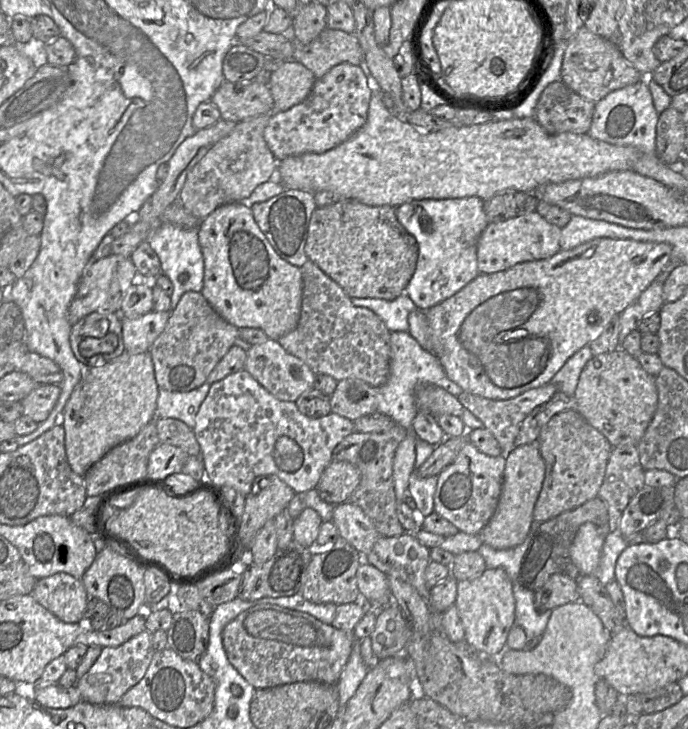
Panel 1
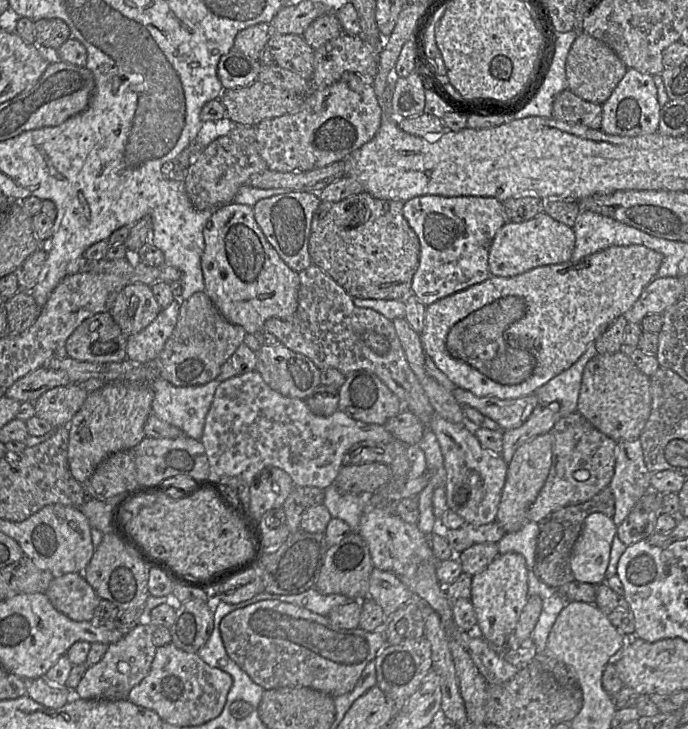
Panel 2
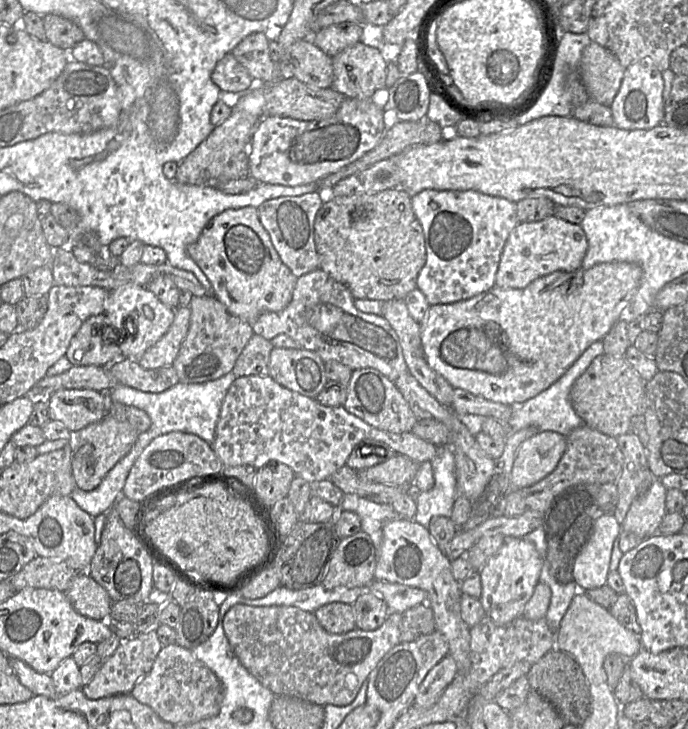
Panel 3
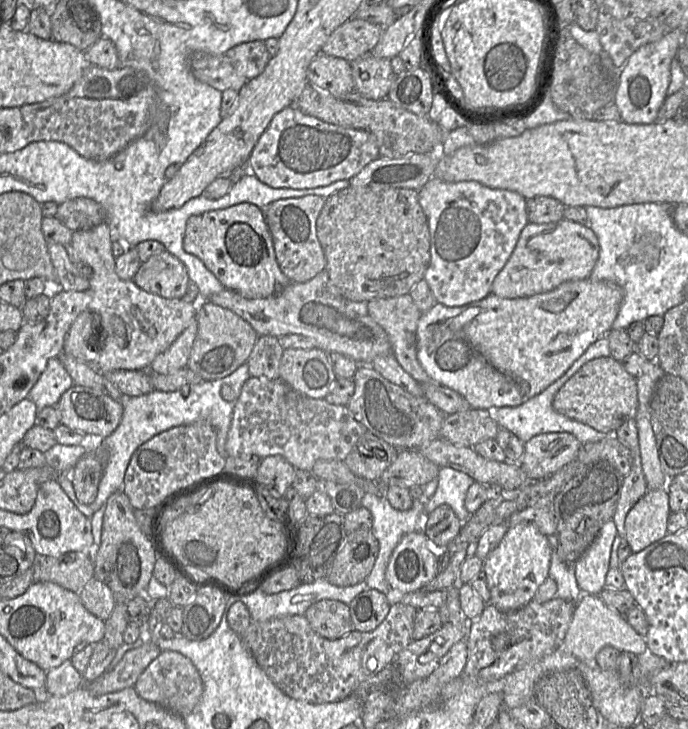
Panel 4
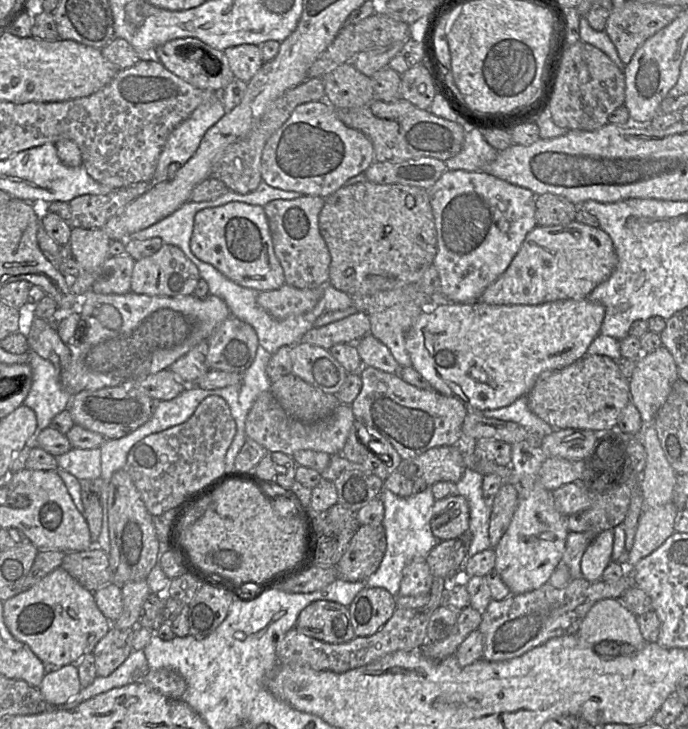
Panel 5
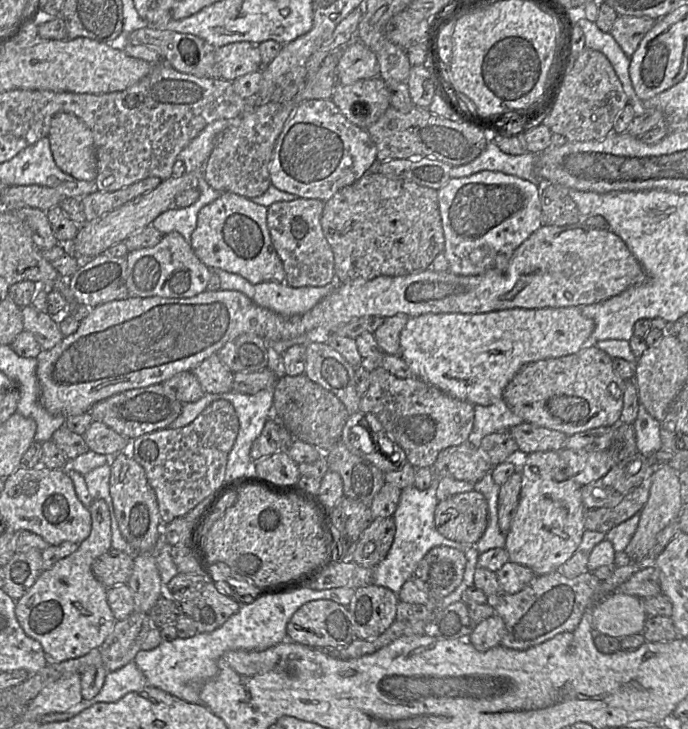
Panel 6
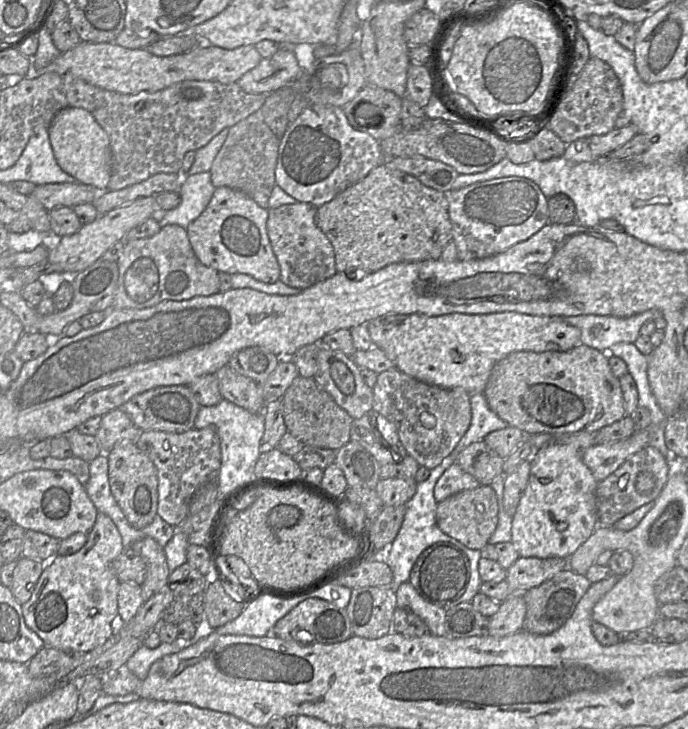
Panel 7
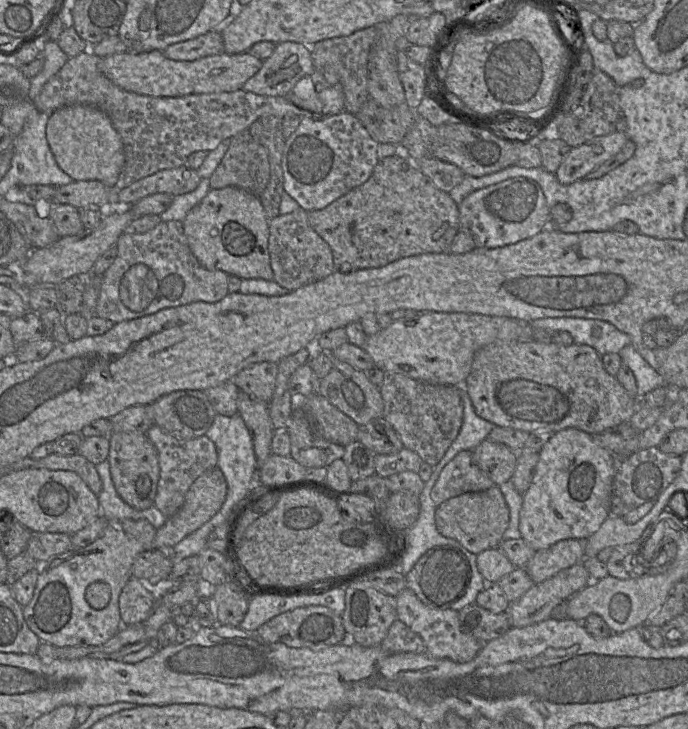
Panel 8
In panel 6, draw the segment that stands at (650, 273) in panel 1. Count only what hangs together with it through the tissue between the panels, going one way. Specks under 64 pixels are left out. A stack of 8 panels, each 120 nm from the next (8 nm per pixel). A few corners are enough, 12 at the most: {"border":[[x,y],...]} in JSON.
{"border":[[579,307],[409,317],[400,356],[458,400],[577,353]]}

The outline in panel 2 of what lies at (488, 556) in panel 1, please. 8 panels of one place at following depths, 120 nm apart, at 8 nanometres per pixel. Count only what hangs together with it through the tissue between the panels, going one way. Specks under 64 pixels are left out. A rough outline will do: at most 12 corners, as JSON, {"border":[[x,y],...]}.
{"border":[[537,522],[506,533],[498,542],[499,554],[521,554],[534,567]]}

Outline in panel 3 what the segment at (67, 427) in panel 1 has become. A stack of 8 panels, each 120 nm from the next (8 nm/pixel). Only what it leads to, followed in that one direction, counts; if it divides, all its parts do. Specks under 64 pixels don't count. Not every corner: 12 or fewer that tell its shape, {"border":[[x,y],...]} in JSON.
{"border":[[108,413],[72,432],[76,485],[94,490],[138,434]]}

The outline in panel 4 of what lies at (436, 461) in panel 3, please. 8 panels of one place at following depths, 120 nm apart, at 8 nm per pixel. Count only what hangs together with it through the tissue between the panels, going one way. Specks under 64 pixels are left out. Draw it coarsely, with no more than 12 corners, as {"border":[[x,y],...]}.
{"border":[[440,467],[435,493],[424,504],[430,514],[449,505],[463,526],[471,516],[464,504],[475,480]]}

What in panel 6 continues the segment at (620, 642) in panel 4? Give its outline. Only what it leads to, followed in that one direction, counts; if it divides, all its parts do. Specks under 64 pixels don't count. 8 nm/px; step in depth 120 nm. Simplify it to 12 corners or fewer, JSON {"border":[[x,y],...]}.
{"border":[[613,592],[592,610],[594,632],[643,633],[641,598]]}

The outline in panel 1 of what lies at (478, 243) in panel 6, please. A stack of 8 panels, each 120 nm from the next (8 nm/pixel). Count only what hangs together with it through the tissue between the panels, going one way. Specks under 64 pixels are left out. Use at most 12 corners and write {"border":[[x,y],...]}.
{"border":[[479,197],[396,208],[418,244],[405,293],[427,311],[479,275]]}

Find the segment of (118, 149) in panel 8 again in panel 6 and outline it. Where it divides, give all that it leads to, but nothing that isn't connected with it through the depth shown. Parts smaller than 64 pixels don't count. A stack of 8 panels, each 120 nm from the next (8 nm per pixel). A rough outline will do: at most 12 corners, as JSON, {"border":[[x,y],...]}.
{"border":[[71,113],[52,118],[58,168],[95,181],[94,137]]}

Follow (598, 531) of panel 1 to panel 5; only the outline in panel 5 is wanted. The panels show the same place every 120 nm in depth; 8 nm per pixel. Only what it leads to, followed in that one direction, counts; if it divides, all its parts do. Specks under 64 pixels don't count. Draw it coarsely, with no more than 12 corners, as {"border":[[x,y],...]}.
{"border":[[613,529],[600,532],[581,559],[594,582],[612,561]]}

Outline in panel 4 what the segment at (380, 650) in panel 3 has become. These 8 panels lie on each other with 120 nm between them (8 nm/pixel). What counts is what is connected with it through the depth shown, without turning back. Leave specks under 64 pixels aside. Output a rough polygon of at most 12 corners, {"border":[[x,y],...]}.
{"border":[[417,609],[335,640],[304,615],[227,621],[283,693],[346,699],[413,641]]}

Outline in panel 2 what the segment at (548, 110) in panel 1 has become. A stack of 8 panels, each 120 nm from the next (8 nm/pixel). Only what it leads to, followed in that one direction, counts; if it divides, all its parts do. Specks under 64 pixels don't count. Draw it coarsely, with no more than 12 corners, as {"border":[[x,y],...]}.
{"border":[[569,89],[555,96],[552,118],[600,129],[602,105]]}

